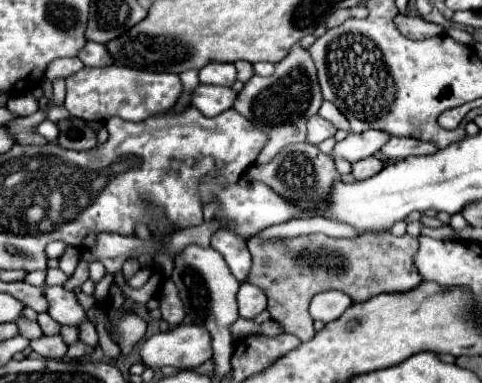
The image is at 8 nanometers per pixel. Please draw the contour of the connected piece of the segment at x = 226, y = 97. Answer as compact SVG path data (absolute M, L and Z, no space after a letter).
M198 84L190 96L190 106L198 108L204 116L216 116L222 110L232 108L236 92L224 86L204 86Z

